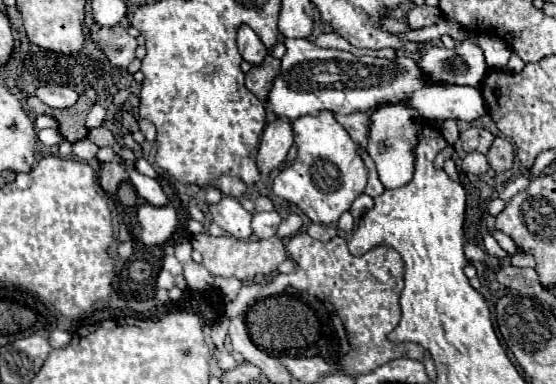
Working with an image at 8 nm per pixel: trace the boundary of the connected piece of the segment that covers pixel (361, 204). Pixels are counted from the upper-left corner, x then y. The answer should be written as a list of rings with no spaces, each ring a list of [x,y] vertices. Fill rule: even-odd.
[[[361,194],[355,202],[353,202],[353,206],[351,206],[351,216],[353,218],[359,218],[359,216],[363,216],[369,208],[373,206],[373,200],[371,200],[371,196],[365,196],[365,194]]]

